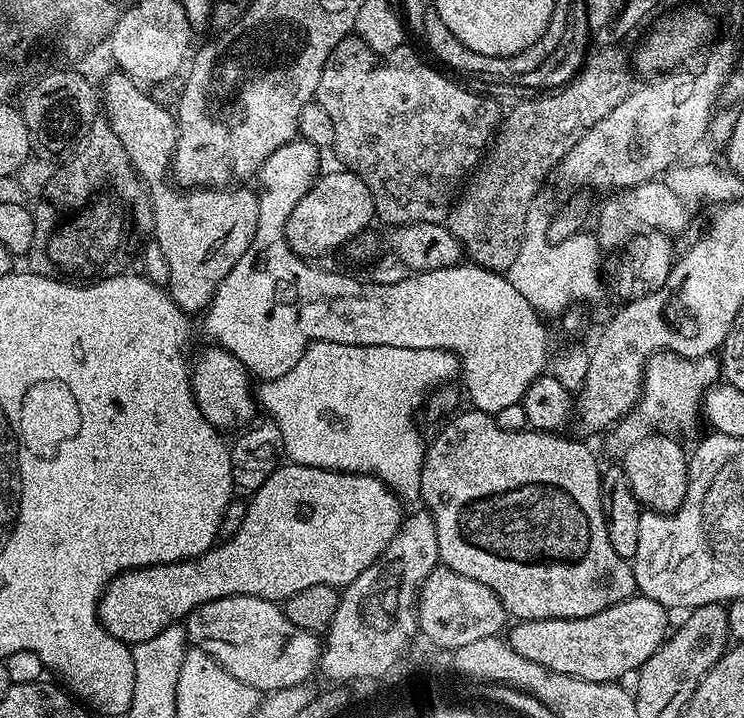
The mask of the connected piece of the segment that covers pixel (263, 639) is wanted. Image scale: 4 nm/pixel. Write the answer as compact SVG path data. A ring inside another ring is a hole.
M227 596L226 598L218 598L214 602L206 602L202 606L198 606L186 617L186 631L191 644L191 647L201 648L210 656L217 660L220 665L226 669L234 678L239 682L244 682L247 686L254 687L261 694L267 694L270 692L277 692L278 690L286 690L287 688L293 688L299 684L304 684L307 681L307 676L312 676L317 671L317 664L308 664L308 658L306 658L306 664L300 664L300 636L298 634L299 627L294 626L294 622L290 622L290 618L286 618L283 607L279 603L271 600L263 600L257 596Z

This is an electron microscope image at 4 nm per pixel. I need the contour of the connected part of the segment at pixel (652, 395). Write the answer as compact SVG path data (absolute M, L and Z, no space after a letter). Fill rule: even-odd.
M655 352L644 367L644 386L642 399L638 405L639 411L653 412L657 422L664 427L661 429L667 430L669 433L688 432L695 426L696 419L698 421L701 419L704 396L708 393L708 389L721 379L721 376L722 364L715 355L700 356L696 360L691 360L673 352Z

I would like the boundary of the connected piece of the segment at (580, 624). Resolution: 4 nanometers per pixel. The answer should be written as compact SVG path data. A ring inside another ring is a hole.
M634 594L628 600L618 602L606 610L602 610L593 616L586 618L554 618L553 620L521 620L511 625L506 639L510 646L522 658L530 658L530 662L538 662L558 674L570 674L582 678L586 682L620 682L624 675L635 673L664 645L670 635L670 624L668 628L669 609L663 604L654 602L654 598L646 598Z

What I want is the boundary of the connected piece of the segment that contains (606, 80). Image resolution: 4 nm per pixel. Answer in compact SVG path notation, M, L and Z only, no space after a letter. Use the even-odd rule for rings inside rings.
M620 46L597 47L596 53L593 51L585 59L580 65L580 71L567 84L547 94L537 95L540 96L537 100L524 100L509 112L507 109L482 167L471 177L467 187L459 193L446 221L450 231L464 247L465 257L471 263L501 274L515 269L516 261L520 259L520 250L524 247L524 227L528 221L530 206L545 187L544 179L559 169L562 158L570 154L570 150L582 138L582 134L590 130L590 126L602 122L602 118L606 118L610 110L618 106L618 102L622 102L632 93L634 68L630 63L629 53L627 56L622 49Z

